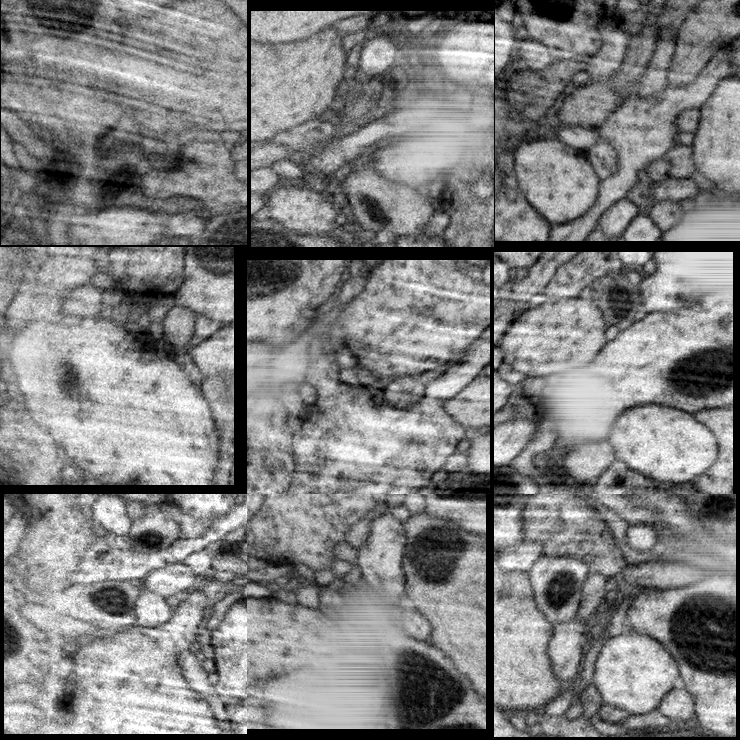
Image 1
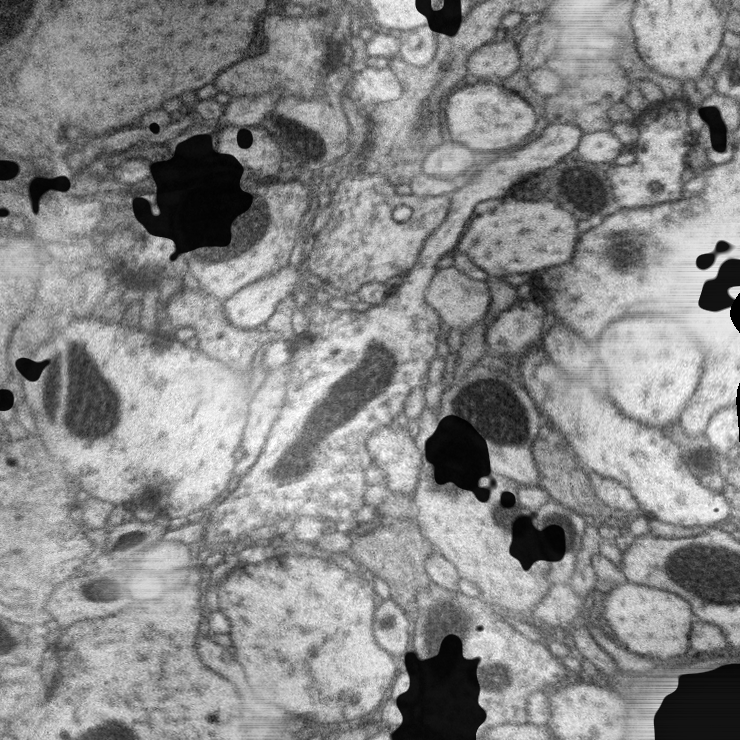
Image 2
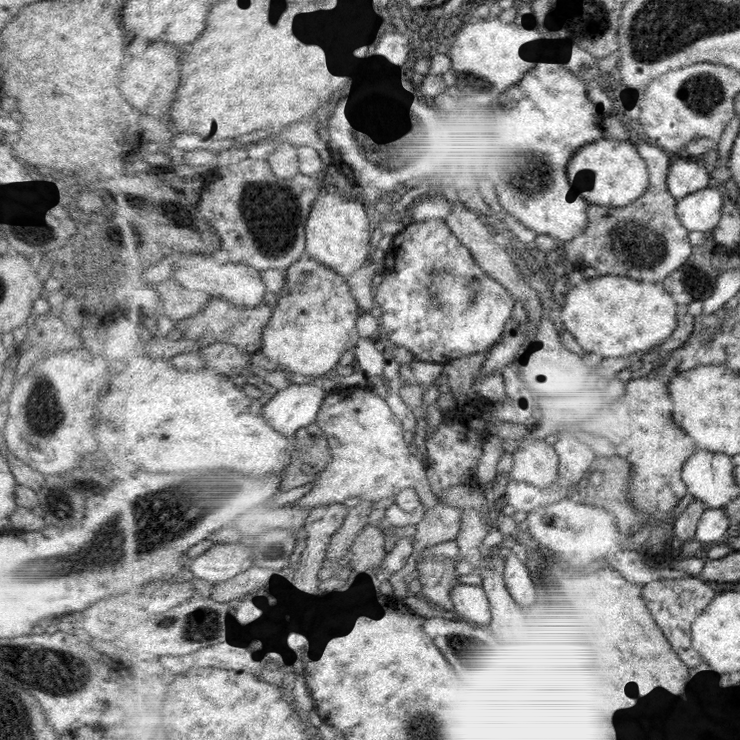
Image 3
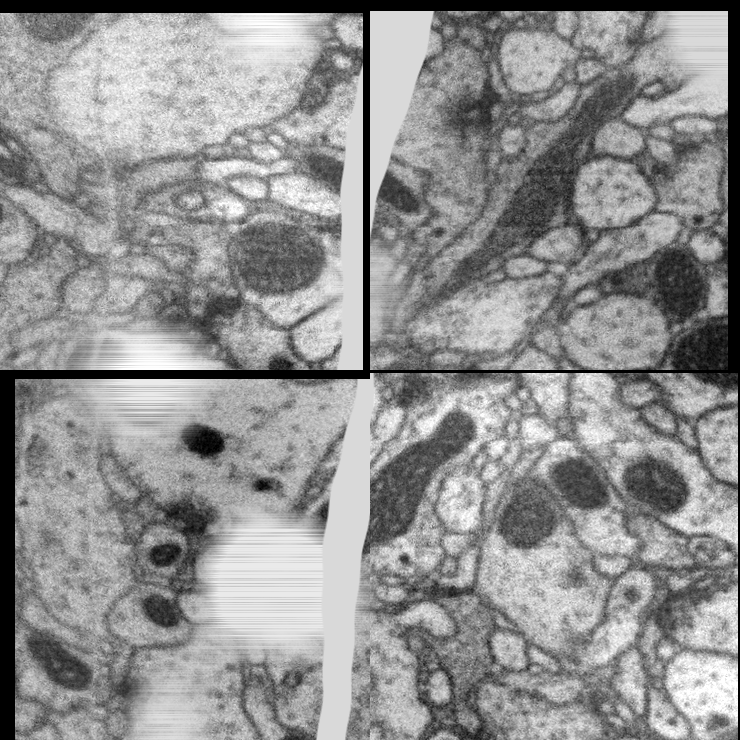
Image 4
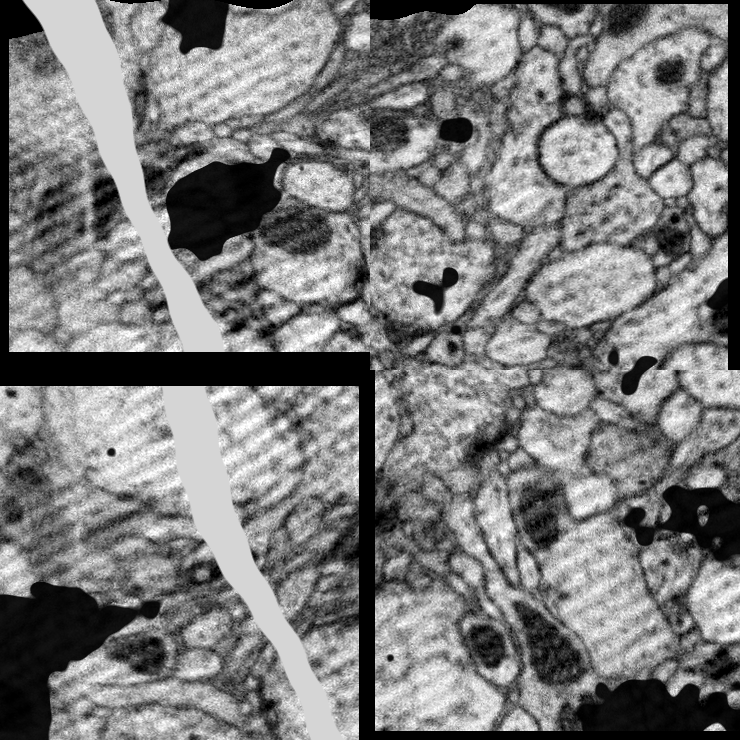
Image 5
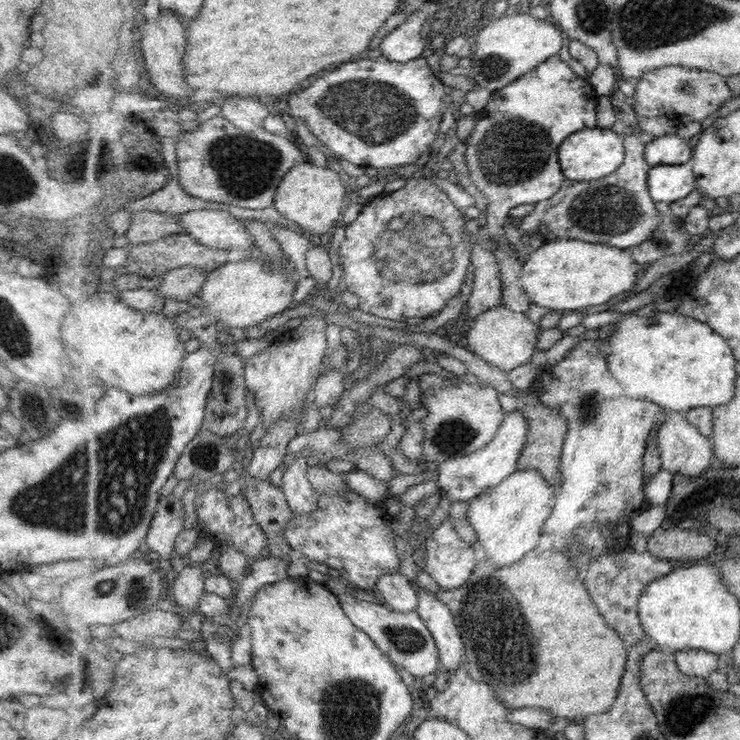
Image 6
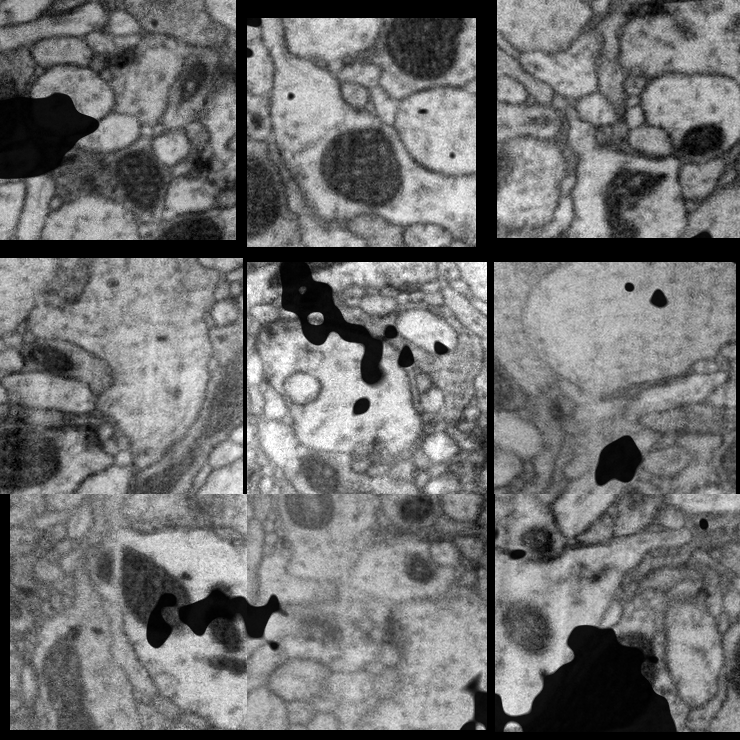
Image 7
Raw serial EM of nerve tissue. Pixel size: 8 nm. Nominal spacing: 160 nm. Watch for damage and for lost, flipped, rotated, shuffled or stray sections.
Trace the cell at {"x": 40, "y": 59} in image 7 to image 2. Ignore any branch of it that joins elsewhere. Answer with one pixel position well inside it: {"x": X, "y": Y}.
{"x": 494, "y": 63}

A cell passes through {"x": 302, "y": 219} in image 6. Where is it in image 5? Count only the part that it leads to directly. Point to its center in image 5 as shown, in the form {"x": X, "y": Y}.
{"x": 318, "y": 183}

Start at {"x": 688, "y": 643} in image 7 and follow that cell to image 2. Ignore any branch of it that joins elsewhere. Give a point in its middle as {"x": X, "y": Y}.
{"x": 394, "y": 447}

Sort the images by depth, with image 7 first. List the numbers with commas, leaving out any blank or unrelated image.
7, 4, 2, 1, 5, 3, 6

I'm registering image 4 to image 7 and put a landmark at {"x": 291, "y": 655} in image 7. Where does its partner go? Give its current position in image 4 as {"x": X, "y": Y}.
{"x": 37, "y": 696}

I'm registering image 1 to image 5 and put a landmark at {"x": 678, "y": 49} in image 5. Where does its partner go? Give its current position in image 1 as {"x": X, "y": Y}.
{"x": 672, "y": 103}

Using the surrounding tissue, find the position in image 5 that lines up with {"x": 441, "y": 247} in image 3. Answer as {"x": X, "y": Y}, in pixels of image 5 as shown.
{"x": 416, "y": 237}

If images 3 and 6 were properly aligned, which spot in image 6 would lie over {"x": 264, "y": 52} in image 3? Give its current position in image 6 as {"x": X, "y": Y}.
{"x": 242, "y": 27}

